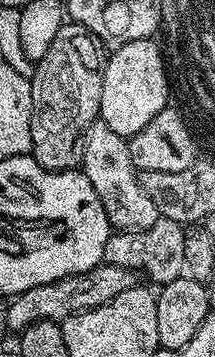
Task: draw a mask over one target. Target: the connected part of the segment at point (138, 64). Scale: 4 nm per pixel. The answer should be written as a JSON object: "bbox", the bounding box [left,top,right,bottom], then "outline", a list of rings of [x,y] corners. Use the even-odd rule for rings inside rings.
{"bbox":[100,39,170,139],"outline":[[[135,39],[131,43],[116,46],[108,54],[103,75],[100,120],[126,139],[134,137],[159,111],[163,111],[170,98],[169,74],[165,68],[165,54],[160,44],[153,39]]]}

